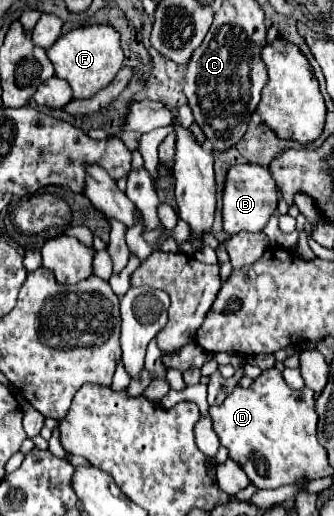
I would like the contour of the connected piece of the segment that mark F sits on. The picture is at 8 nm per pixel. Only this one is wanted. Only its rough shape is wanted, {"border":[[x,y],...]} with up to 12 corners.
{"border":[[107,24],[67,32],[47,50],[75,98],[107,88],[123,66]]}

